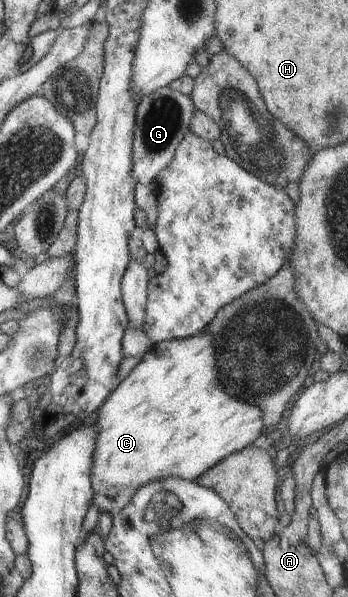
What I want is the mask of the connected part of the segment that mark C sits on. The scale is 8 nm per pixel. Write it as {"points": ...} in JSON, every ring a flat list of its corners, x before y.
{"points":[[202,332,184,339,155,343,142,355,138,366,117,384,116,390,100,405,97,422,96,452,92,466,92,504,101,513,118,513,134,496,140,486,160,478,176,476,194,481,229,454,252,445,262,433,260,406,234,398,220,384,219,364,214,358,214,338]]}

